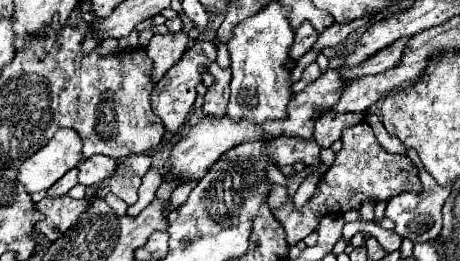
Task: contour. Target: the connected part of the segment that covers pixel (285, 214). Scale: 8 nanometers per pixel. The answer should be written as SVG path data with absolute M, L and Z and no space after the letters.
M362 121L354 127L348 127L342 133L342 149L336 153L332 167L322 175L316 187L316 195L312 195L306 201L304 209L298 211L292 199L286 199L286 203L274 211L274 217L284 225L288 245L296 245L306 235L316 231L320 225L320 219L328 213L346 213L350 209L360 209L364 201L374 201L374 203L388 201L400 193L422 193L418 169L408 157L388 153L376 141L372 127L366 121Z

